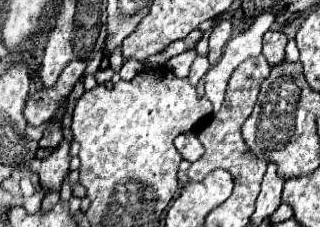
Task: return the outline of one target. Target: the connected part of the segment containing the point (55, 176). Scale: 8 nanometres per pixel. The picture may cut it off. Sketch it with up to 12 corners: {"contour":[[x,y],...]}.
{"contour":[[62,141],[36,173],[46,195],[62,189],[70,143]]}

